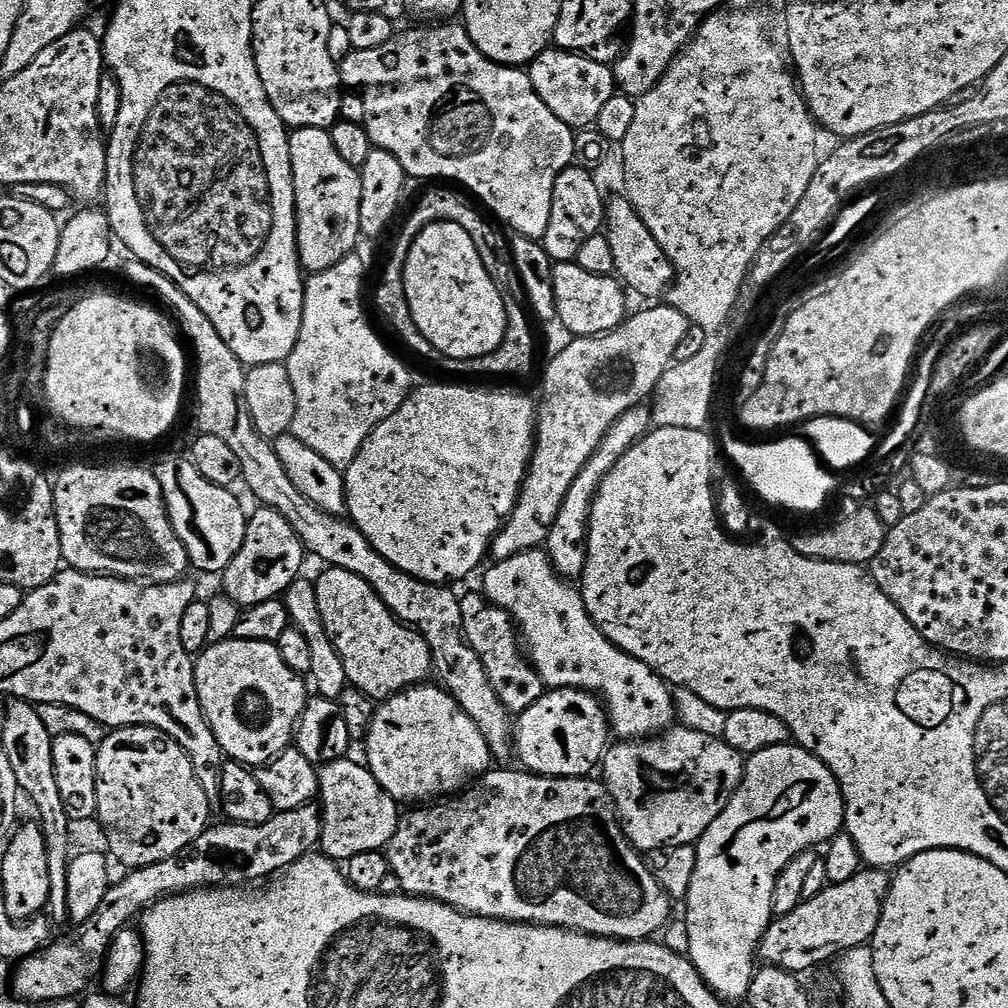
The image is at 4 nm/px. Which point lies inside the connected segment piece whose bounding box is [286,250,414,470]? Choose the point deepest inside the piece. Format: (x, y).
(347, 382)

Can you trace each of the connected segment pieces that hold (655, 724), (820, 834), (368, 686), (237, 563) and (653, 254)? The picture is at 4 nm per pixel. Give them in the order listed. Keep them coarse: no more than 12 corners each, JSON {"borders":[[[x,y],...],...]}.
{"borders":[[[543,547],[482,591],[516,621],[549,689],[580,688],[611,735],[677,717],[664,677],[610,643]],[[799,743],[747,757],[696,841],[687,957],[747,997],[774,882],[843,829]],[[350,570],[314,580],[349,685],[383,702],[432,651]],[[282,514],[248,516],[222,574],[242,610],[283,597],[306,549]],[[627,195],[606,204],[615,275],[663,297],[675,268]]]}

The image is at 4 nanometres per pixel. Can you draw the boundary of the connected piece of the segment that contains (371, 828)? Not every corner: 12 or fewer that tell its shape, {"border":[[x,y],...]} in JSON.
{"border":[[363,763],[319,769],[319,851],[387,849],[402,815]]}

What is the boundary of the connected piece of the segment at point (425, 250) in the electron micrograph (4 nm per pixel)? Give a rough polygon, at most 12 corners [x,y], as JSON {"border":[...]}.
{"border":[[440,220],[404,285],[441,357],[479,362],[509,322],[474,238]]}

